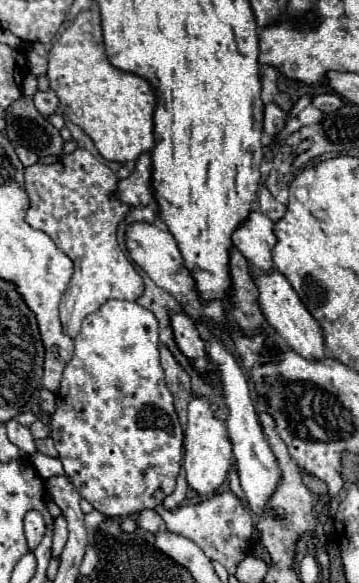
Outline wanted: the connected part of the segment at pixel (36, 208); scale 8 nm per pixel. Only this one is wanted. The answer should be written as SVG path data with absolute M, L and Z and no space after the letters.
M86 149L62 155L58 163L36 163L26 167L26 193L30 197L28 223L46 235L76 263L74 277L68 283L60 303L60 319L66 335L76 337L86 315L98 311L108 299L136 301L144 291L144 281L132 261L118 245L118 225L130 207L116 197L118 179L114 171L100 163Z

